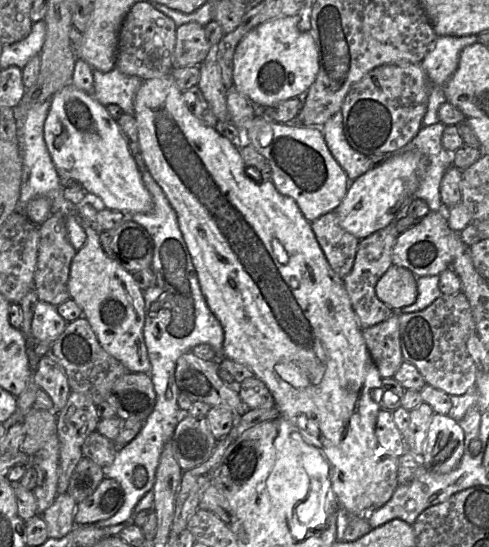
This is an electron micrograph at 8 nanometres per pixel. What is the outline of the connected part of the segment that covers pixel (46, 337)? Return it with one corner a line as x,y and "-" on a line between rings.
37,301
32,323
31,338
36,342
52,344
65,330
67,322
57,312
57,307

